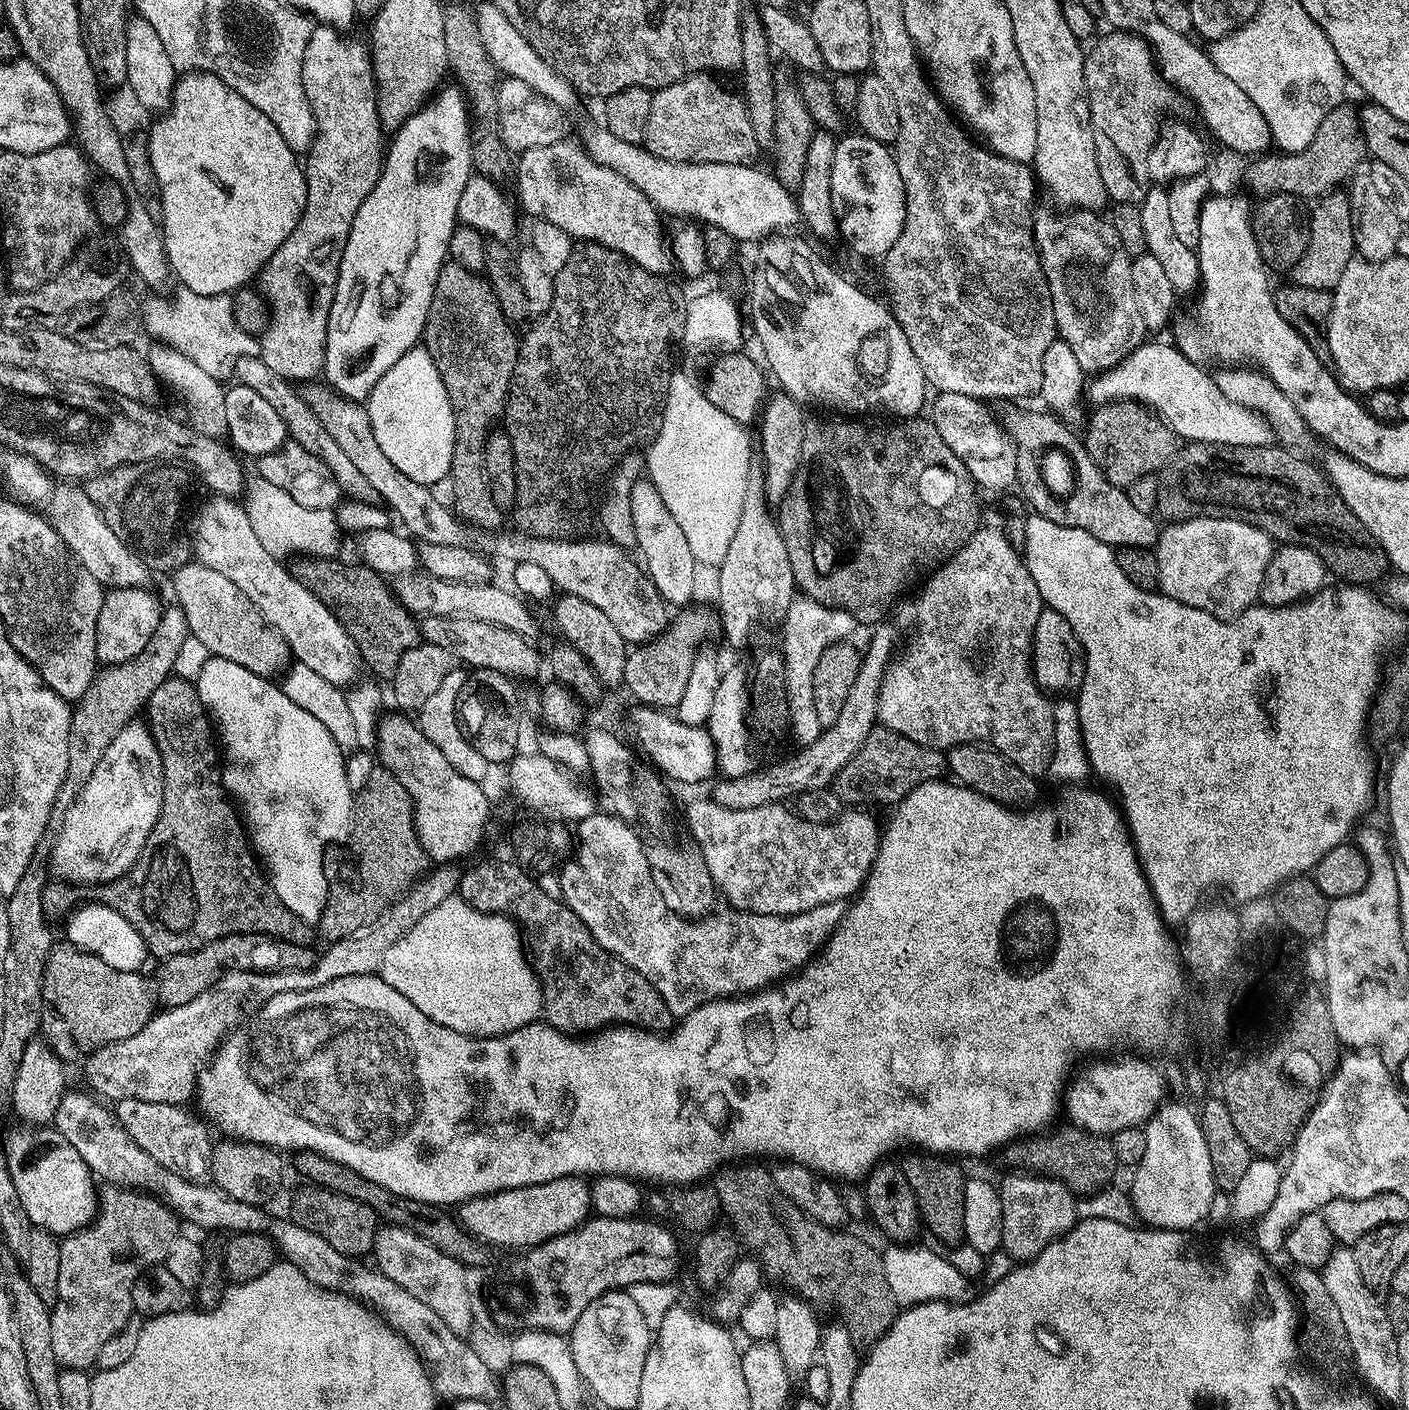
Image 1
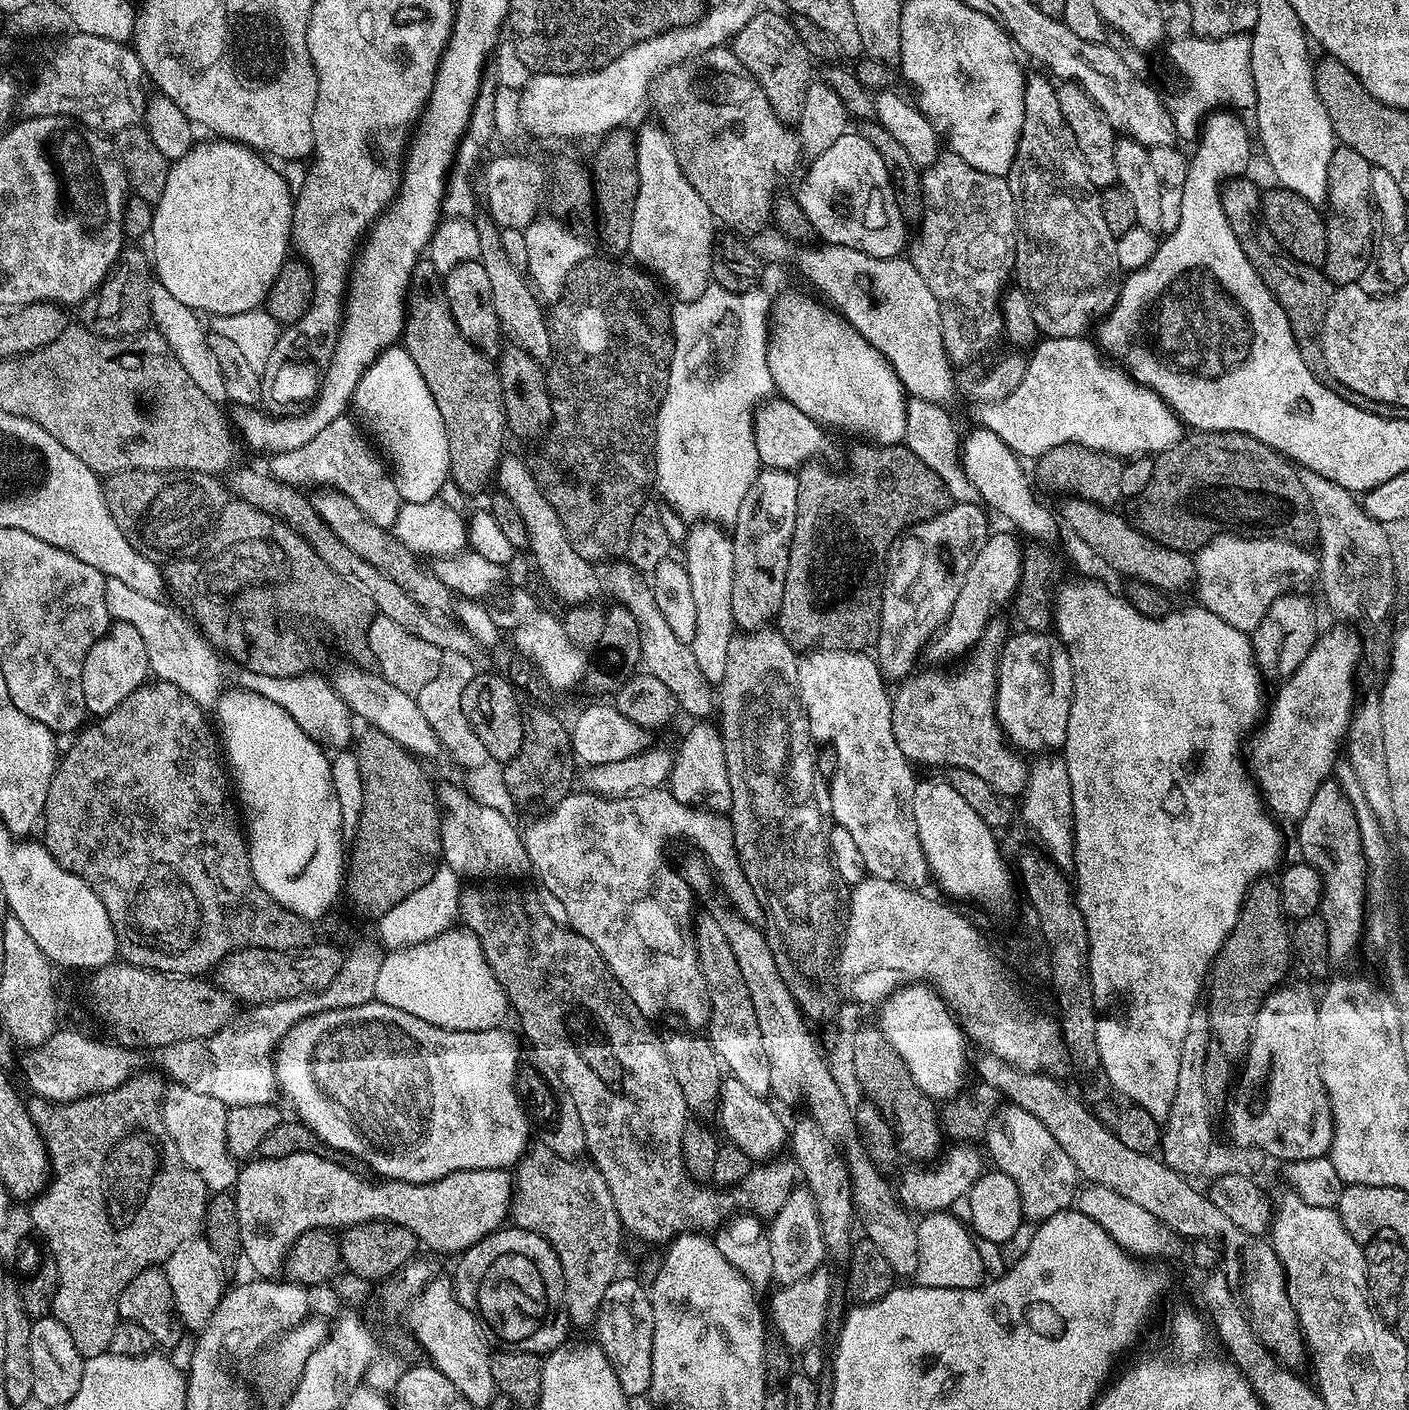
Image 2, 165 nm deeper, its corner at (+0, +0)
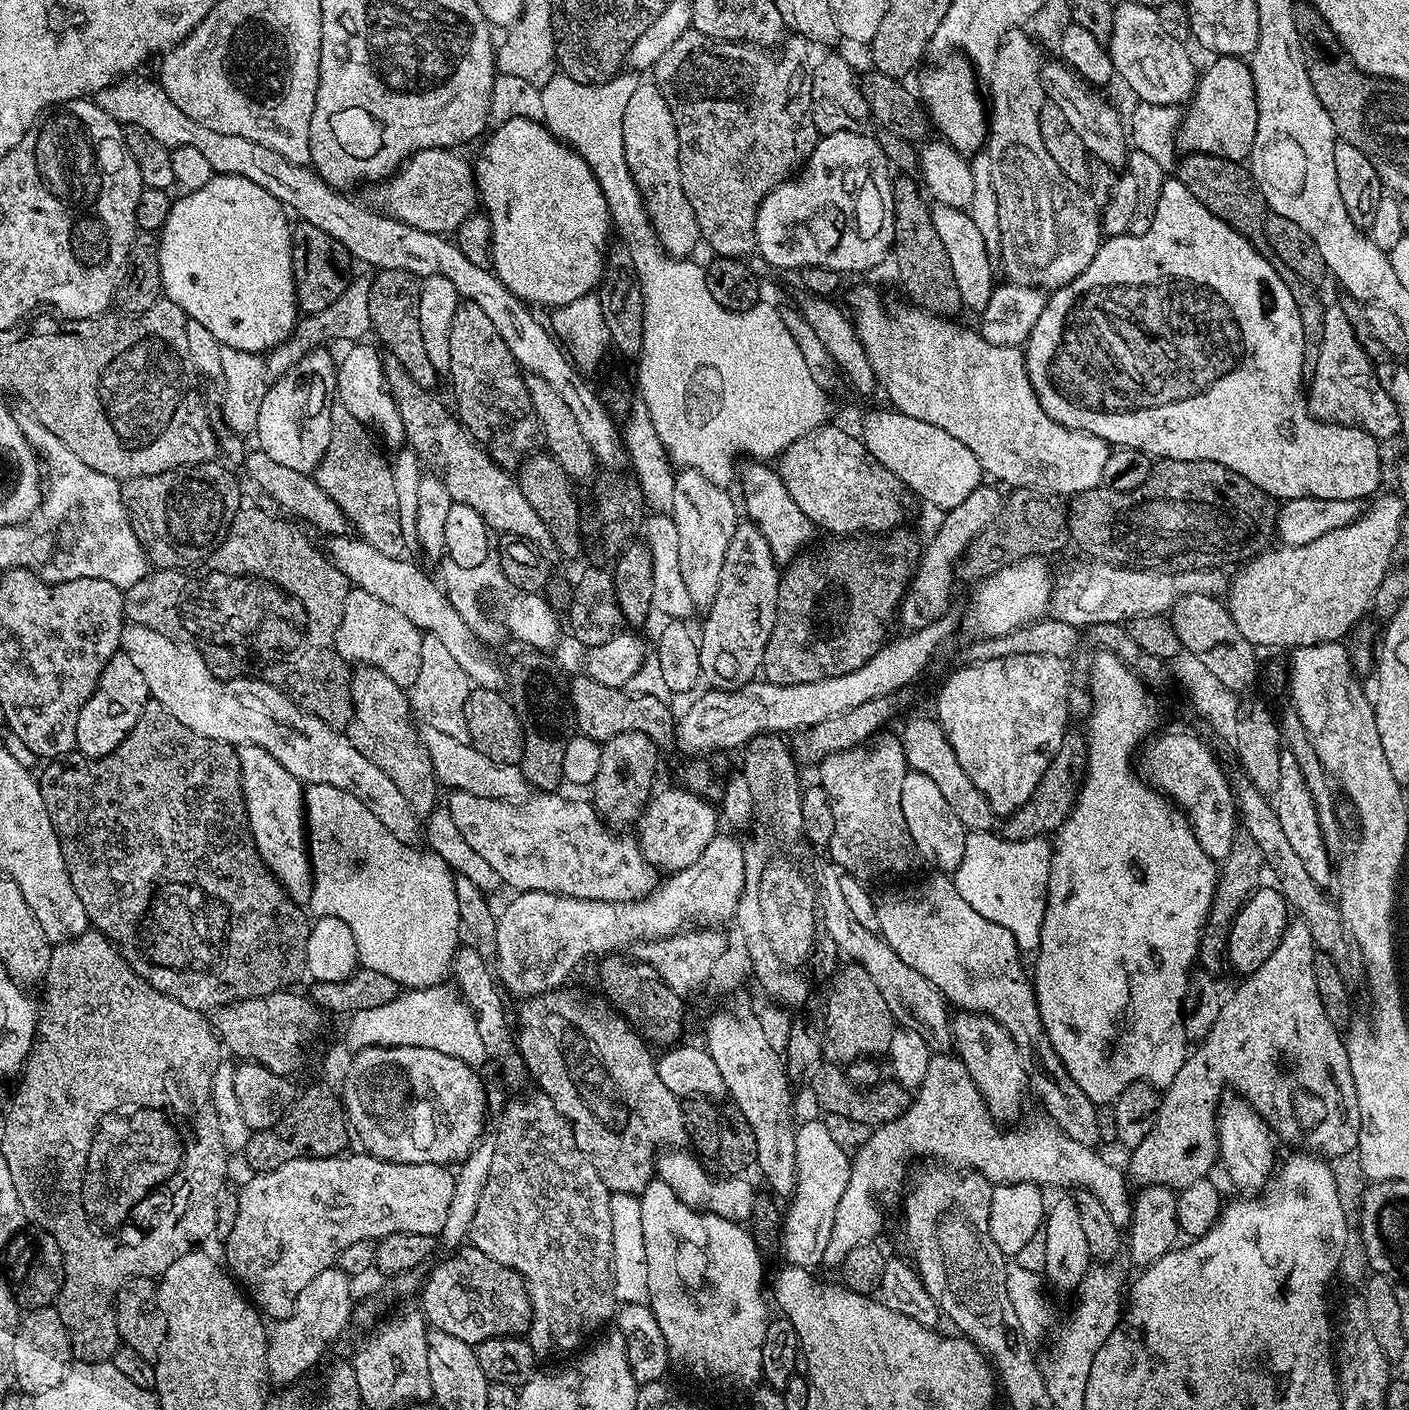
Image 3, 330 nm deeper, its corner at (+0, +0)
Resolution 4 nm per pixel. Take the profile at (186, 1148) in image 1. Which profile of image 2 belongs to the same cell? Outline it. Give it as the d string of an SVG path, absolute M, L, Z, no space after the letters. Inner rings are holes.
M172 1082L165 1087L160 1113L170 1138L174 1138L178 1146L178 1154L182 1154L182 1162L186 1162L186 1166L193 1168L202 1178L202 1182L206 1182L209 1193L229 1191L236 1183L238 1164L228 1153L226 1146L228 1109L224 1104L218 1102L218 1098L198 1094L198 1090L190 1090Z

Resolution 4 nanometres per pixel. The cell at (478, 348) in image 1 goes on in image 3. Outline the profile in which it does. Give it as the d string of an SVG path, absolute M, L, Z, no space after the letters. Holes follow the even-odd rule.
M381 268L375 275L372 285L366 289L370 302L372 332L380 335L381 342L388 347L387 355L398 358L398 362L402 362L406 374L410 374L410 378L414 378L414 382L418 382L418 386L429 390L435 389L438 373L430 364L430 357L426 354L426 345L422 342L422 330L418 326L418 298L420 297L421 281L402 270Z

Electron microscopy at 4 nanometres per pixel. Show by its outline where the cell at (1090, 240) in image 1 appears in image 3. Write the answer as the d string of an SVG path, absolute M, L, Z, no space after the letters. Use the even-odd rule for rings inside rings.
M1012 29L1000 41L998 54L991 69L992 100L990 96L990 131L986 141L986 155L993 174L997 195L998 226L1000 236L998 250L1009 281L1022 286L1055 290L1066 286L1082 274L1094 262L1102 243L1100 227L1101 209L1092 201L1091 191L1075 184L1062 172L1058 162L1046 150L1042 140L1040 115L1046 103L1041 70L1043 58L1036 48L1035 39L1023 29Z

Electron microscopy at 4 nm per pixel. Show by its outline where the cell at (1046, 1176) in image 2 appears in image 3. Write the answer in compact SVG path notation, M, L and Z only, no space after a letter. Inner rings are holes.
M963 1010L957 1011L955 1015L950 1020L955 1055L966 1066L966 1070L970 1070L970 1078L974 1082L974 1086L978 1086L978 1090L982 1094L990 1114L998 1122L1016 1119L1016 1121L1019 1121L1021 1119L1021 1117L1019 1118L1020 1111L1024 1108L1024 1095L1029 1095L1030 1085L1014 1038L1010 1038L1007 1030L997 1020L989 1016L983 1016L977 1012L965 1012Z

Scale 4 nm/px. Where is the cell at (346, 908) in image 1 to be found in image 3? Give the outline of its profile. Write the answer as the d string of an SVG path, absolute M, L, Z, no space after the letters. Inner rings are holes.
M360 666L352 672L352 703L352 721L347 726L346 735L354 750L366 754L378 770L386 770L386 774L394 778L394 786L406 794L406 802L410 802L417 816L427 817L438 803L438 781L417 725L412 725L414 713L409 693L400 688L398 682L386 678L382 670Z

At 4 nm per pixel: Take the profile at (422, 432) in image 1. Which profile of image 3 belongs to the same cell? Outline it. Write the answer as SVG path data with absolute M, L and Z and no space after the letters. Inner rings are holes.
M353 343L344 358L339 359L336 374L337 399L354 418L364 424L365 428L378 436L380 434L388 445L398 448L406 440L404 423L398 414L396 401L387 390L383 355L368 343Z

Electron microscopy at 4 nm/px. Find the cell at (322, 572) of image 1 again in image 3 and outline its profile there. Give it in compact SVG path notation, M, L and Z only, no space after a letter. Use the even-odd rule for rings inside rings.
M241 507L230 526L228 537L213 550L207 560L199 565L196 571L200 572L193 571L189 574L187 571L175 568L153 571L144 576L142 582L134 582L134 586L126 589L124 592L124 614L131 623L141 624L158 634L169 636L172 640L179 640L185 645L195 648L196 651L204 655L204 659L212 665L213 669L219 670L221 673L228 672L224 674L254 674L258 668L264 668L264 664L276 664L276 668L268 668L268 683L284 689L304 711L312 712L318 718L322 718L322 722L326 722L331 728L344 730L352 721L352 672L346 661L336 652L336 627L342 622L342 610L346 606L350 583L346 574L338 570L323 551L320 553L308 541L307 534L303 532L305 529L297 526L291 519L288 520L271 516L270 513L263 512L260 508Z

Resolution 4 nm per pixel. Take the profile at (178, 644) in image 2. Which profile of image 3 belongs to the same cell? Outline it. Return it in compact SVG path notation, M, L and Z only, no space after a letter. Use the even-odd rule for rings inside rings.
M125 623L120 647L134 661L134 666L138 666L142 678L146 678L149 697L167 712L174 714L174 718L178 718L182 726L194 730L194 734L202 734L206 738L221 740L233 746L256 744L270 753L282 767L290 770L290 774L294 774L301 785L329 784L338 786L338 790L354 794L354 798L361 800L374 814L374 818L378 818L378 822L382 822L382 826L386 826L386 830L390 830L394 838L398 838L398 842L415 845L417 838L421 837L420 818L410 802L406 802L406 794L402 794L402 790L394 786L394 778L390 778L386 770L378 770L378 766L374 766L374 762L370 762L366 754L358 754L343 731L331 728L326 722L322 722L322 718L304 711L284 689L261 678L221 678L201 652L141 624Z

